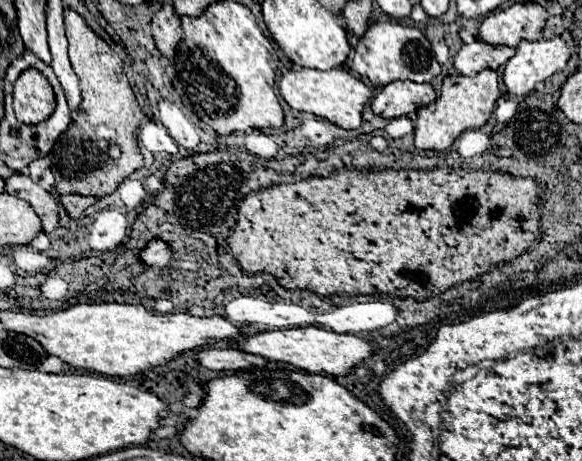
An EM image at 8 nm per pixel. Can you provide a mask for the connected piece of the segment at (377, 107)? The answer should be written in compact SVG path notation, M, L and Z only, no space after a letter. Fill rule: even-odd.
M397 80L387 84L377 98L373 98L371 108L381 118L399 118L415 112L419 106L427 106L435 100L435 90L431 84L417 84L411 80Z

